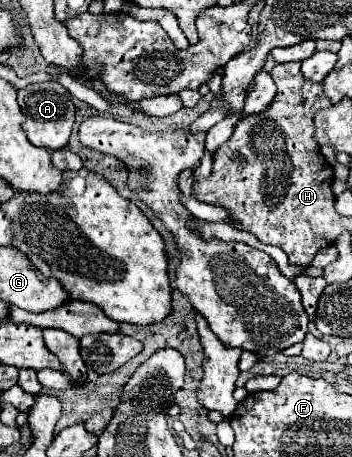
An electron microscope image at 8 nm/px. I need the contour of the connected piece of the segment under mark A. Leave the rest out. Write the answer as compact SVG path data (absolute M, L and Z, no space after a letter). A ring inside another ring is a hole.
M40 82L40 84L28 84L26 88L18 90L18 104L26 116L26 122L22 124L28 140L34 146L42 146L48 150L60 150L66 148L68 138L72 134L72 124L74 124L74 114L76 108L72 104L70 92L56 84L56 82Z

